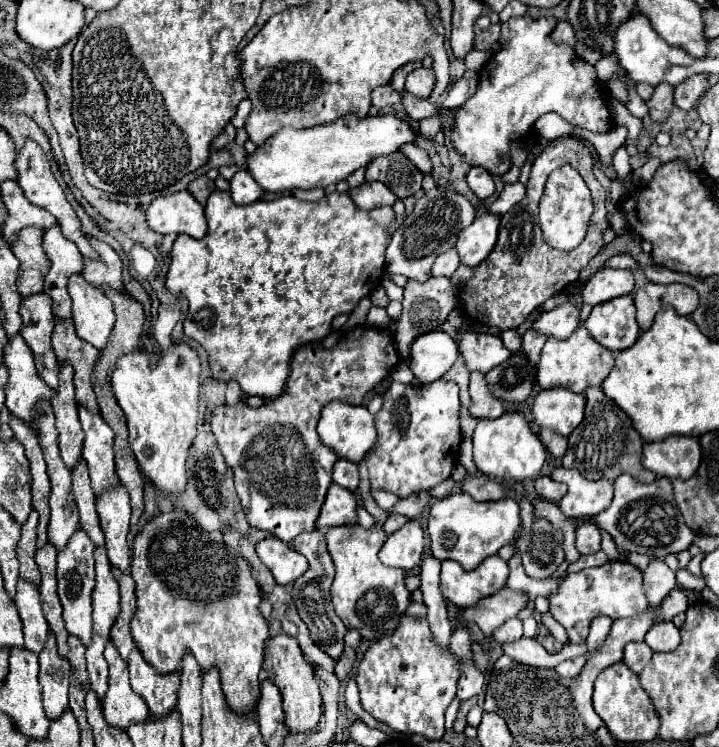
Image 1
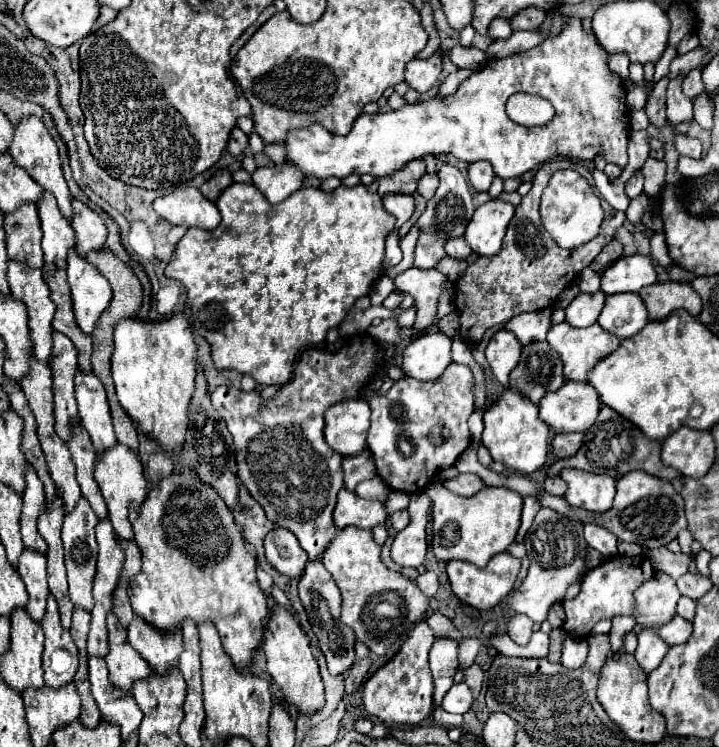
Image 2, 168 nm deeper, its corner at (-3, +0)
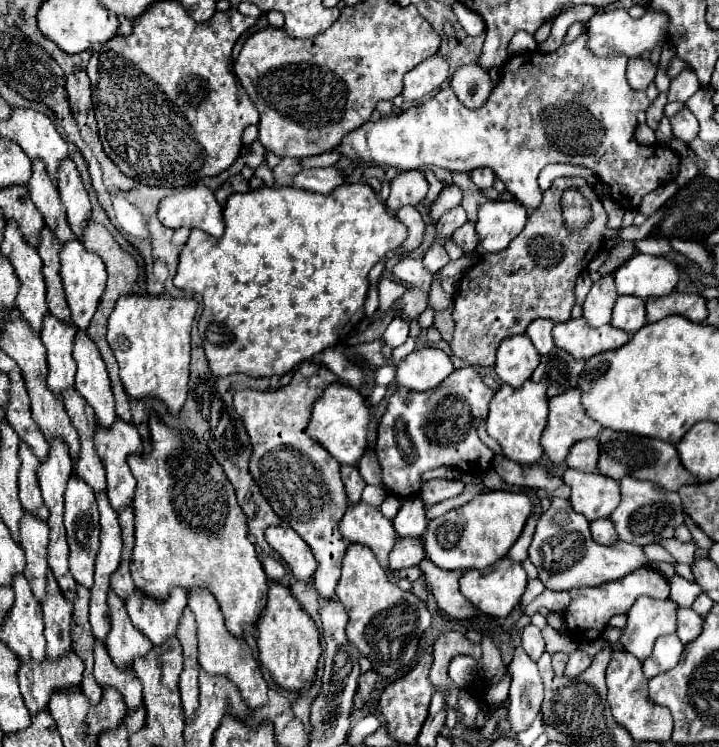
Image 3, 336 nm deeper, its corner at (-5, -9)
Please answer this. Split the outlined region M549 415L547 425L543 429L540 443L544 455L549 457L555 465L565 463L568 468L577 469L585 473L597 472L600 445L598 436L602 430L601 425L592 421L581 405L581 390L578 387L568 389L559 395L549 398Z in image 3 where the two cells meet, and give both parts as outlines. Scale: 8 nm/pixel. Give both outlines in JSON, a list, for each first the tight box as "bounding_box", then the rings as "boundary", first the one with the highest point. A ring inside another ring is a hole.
[{"bounding_box":[540,387,602,466],"boundary":[[[578,387],[550,397],[548,408],[547,425],[543,429],[540,443],[544,449],[544,455],[547,455],[550,461],[559,466],[566,461],[569,450],[573,448],[575,443],[599,436],[602,427],[599,423],[592,421],[589,415],[585,413],[585,409],[581,405],[581,390]]]},{"bounding_box":[564,436,600,473],"boundary":[[[598,436],[591,439],[579,441],[569,450],[564,463],[571,469],[585,473],[597,472],[598,456],[600,454],[600,445]]]}]

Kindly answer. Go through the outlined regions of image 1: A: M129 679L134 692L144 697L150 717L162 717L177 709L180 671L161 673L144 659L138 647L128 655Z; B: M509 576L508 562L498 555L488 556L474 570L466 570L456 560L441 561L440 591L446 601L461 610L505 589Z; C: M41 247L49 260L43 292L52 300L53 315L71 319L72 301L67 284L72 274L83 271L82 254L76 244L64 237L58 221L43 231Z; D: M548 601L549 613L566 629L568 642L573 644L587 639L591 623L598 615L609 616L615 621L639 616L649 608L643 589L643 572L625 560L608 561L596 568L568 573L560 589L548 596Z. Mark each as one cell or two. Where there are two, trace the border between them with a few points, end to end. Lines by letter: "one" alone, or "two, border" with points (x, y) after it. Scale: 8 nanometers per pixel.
A: one
B: one
C: one
D: one

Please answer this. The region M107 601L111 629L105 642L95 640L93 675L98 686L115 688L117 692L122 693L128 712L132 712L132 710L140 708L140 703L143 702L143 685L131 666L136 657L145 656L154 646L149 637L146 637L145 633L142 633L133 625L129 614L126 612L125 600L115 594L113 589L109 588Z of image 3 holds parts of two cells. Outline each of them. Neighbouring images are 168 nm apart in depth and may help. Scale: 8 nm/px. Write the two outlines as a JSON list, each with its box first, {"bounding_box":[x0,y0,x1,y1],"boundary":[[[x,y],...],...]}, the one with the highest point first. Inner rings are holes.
[{"bounding_box":[105,588,153,669],"boundary":[[[109,588],[108,607],[111,629],[105,645],[117,668],[126,669],[132,666],[136,657],[145,656],[153,646],[149,637],[145,636],[133,625],[126,612],[125,600],[121,599]]]},{"bounding_box":[93,640,143,712],"boundary":[[[95,640],[93,675],[98,686],[102,688],[115,688],[122,693],[128,712],[140,708],[143,702],[143,685],[136,673],[130,668],[120,669],[110,660],[104,641]]]}]

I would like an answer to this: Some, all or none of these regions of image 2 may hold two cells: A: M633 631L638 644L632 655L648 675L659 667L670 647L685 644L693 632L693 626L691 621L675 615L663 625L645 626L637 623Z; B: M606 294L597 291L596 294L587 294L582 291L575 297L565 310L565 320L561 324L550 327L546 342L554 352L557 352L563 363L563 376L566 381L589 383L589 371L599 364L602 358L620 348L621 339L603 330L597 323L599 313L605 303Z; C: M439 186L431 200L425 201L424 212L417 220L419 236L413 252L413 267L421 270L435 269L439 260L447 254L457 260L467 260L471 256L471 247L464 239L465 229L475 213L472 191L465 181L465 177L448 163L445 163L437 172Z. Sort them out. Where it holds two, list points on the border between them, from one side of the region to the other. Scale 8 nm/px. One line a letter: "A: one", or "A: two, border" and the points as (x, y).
A: two, border (636, 634), (644, 629), (651, 630), (669, 647)
B: two, border (563, 321), (575, 327), (585, 327), (596, 323)
C: two, border (463, 237), (454, 236), (450, 238), (444, 244), (444, 251), (446, 253)

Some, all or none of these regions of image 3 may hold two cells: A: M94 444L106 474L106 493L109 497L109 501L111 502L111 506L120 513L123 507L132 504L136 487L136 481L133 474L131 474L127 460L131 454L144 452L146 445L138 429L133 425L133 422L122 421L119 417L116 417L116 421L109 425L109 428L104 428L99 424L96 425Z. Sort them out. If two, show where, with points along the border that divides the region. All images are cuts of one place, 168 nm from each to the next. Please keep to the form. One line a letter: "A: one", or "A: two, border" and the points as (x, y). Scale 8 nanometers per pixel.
A: one

